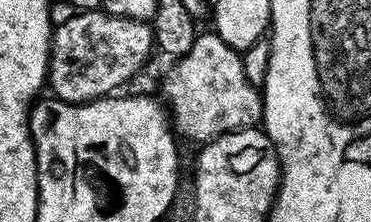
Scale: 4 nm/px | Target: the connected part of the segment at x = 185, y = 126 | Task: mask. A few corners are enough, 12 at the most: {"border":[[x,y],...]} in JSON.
{"border":[[216,33],[171,65],[163,101],[203,144],[261,121],[261,91]]}

